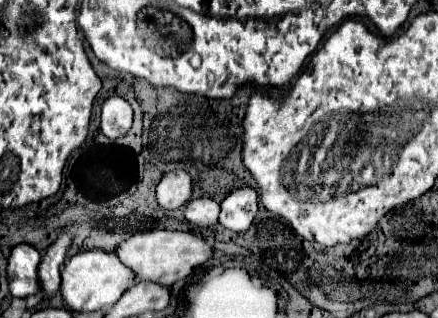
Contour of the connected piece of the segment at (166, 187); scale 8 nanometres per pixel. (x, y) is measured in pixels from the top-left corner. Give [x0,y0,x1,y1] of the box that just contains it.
[157,169,193,209]

